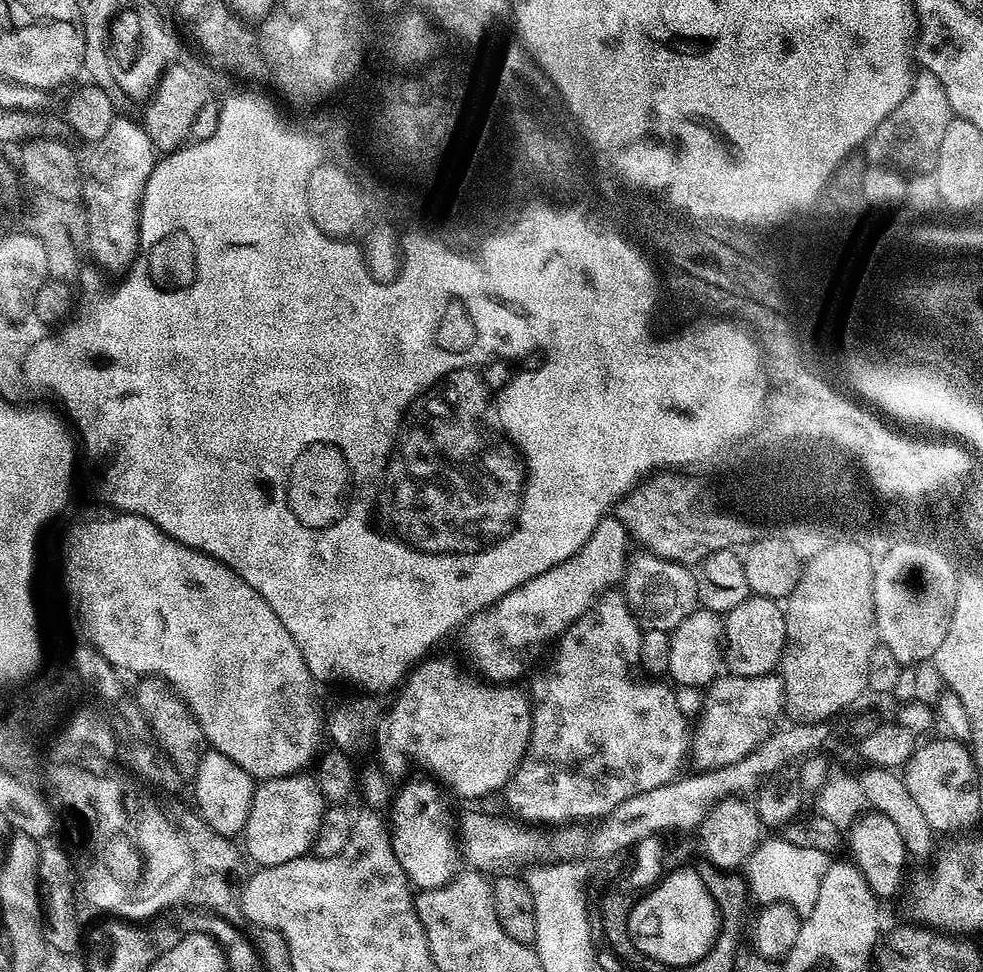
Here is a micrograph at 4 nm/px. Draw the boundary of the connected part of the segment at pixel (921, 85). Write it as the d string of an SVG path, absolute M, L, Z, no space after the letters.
M936 80L919 81L914 94L878 128L871 141L865 141L864 156L874 163L888 160L900 168L922 170L926 168L928 160L935 160L940 131L949 114L946 96Z

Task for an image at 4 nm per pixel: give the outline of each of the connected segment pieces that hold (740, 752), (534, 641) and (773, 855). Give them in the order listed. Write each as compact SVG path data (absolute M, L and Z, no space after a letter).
M717 675L703 693L698 713L700 721L696 724L696 733L693 731L690 736L691 763L693 760L697 769L707 770L725 768L746 758L746 754L755 752L762 741L772 735L777 727L776 719L784 711L784 688L779 675Z
M605 518L599 526L590 534L590 538L584 545L566 558L558 566L530 578L522 586L510 590L502 598L498 598L491 606L484 608L478 614L474 614L462 626L464 632L464 648L468 651L470 659L476 663L475 671L488 682L516 682L525 675L524 664L537 663L540 651L544 647L559 640L560 635L575 622L583 612L587 612L601 596L609 591L611 584L621 583L626 561L629 559L628 544L630 537L628 531L616 518Z
M781 838L767 840L757 847L746 865L747 891L751 899L756 899L760 906L786 904L797 914L807 914L818 897L819 883L826 874L829 857L813 849L792 846L790 841Z

